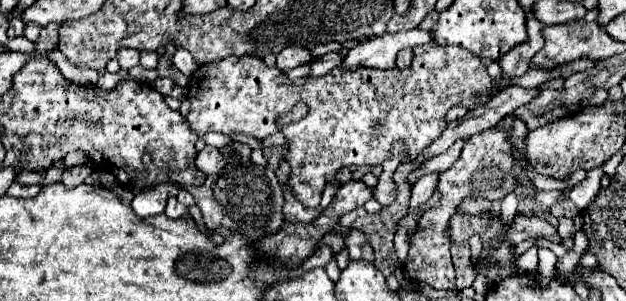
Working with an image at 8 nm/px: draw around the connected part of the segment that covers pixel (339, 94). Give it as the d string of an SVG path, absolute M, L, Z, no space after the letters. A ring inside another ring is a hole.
M432 42L428 46L416 46L412 66L400 70L394 66L392 70L376 70L376 68L358 68L358 70L344 70L334 68L322 78L300 78L298 82L290 82L282 70L268 68L260 58L256 56L228 56L218 62L210 62L200 66L188 84L186 98L190 100L192 108L188 114L190 128L196 130L200 136L206 132L242 132L250 134L258 140L272 136L276 132L282 132L288 140L282 150L284 158L290 162L292 172L286 184L292 188L292 194L296 200L300 200L308 208L316 208L320 204L322 190L328 180L334 178L334 174L342 166L360 166L360 164L382 164L390 158L390 146L398 140L406 146L406 158L416 158L422 154L426 146L430 146L446 128L446 112L462 104L464 108L472 110L492 98L492 78L486 72L486 66L480 62L480 58L462 46L434 46ZM298 102L304 102L308 106L306 120L290 122L286 126L278 126L276 120L280 114L290 112Z

